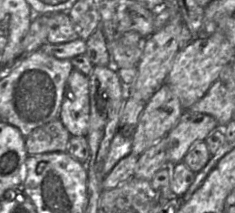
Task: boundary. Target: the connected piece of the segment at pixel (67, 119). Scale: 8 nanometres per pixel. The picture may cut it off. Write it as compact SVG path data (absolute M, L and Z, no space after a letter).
M73 68L67 80L59 119L71 136L86 137L89 114L89 79Z

